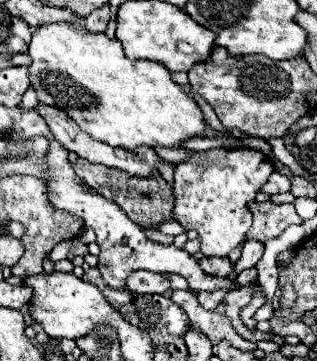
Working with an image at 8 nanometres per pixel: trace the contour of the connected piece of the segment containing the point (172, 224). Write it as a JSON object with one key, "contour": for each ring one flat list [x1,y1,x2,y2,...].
{"contour":[[175,220,161,222,159,226,153,226,153,228,159,230,159,232,163,232,163,234,171,234,171,236,177,236,177,234,183,234,183,232,185,232,185,230,179,228,179,222,175,222]]}

